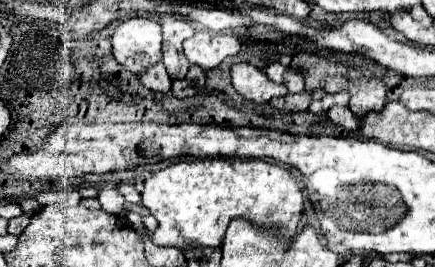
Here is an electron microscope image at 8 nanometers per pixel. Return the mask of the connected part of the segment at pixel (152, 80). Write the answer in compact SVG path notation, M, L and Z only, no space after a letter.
M162 62L158 66L152 66L146 74L140 76L140 82L142 86L146 86L148 90L154 90L154 92L170 92L170 86L172 86L172 78L166 74L166 68L162 66Z

